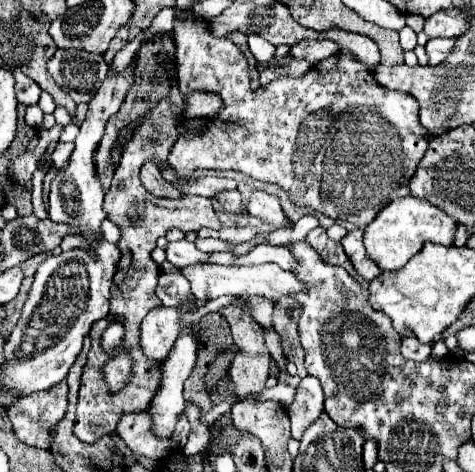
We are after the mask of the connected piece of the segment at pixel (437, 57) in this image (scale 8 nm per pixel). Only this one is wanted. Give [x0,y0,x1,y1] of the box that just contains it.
[426,38,456,66]

